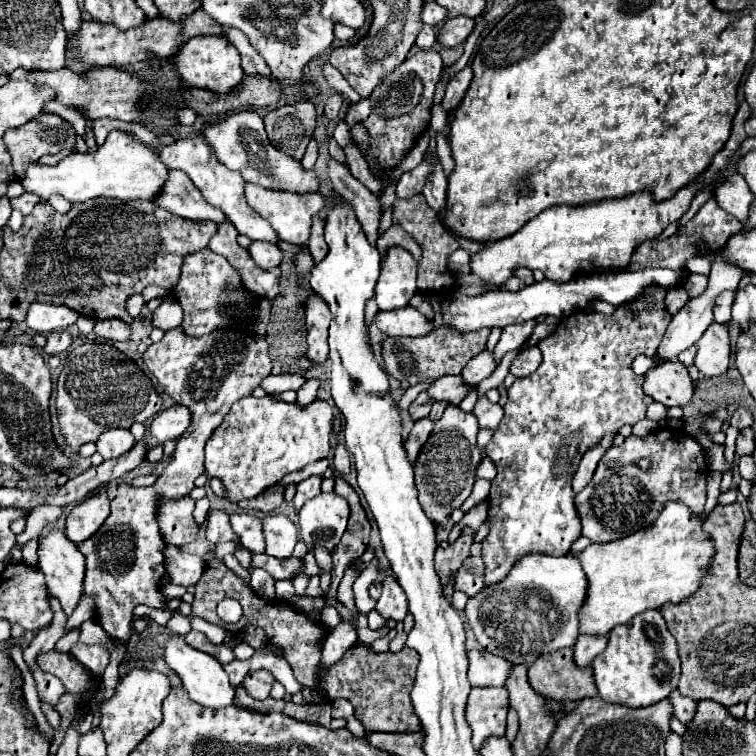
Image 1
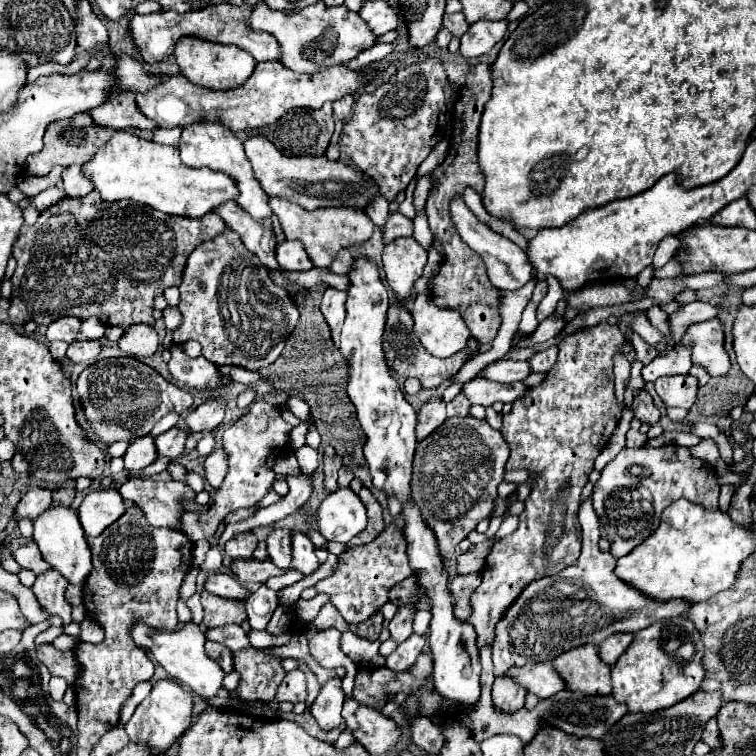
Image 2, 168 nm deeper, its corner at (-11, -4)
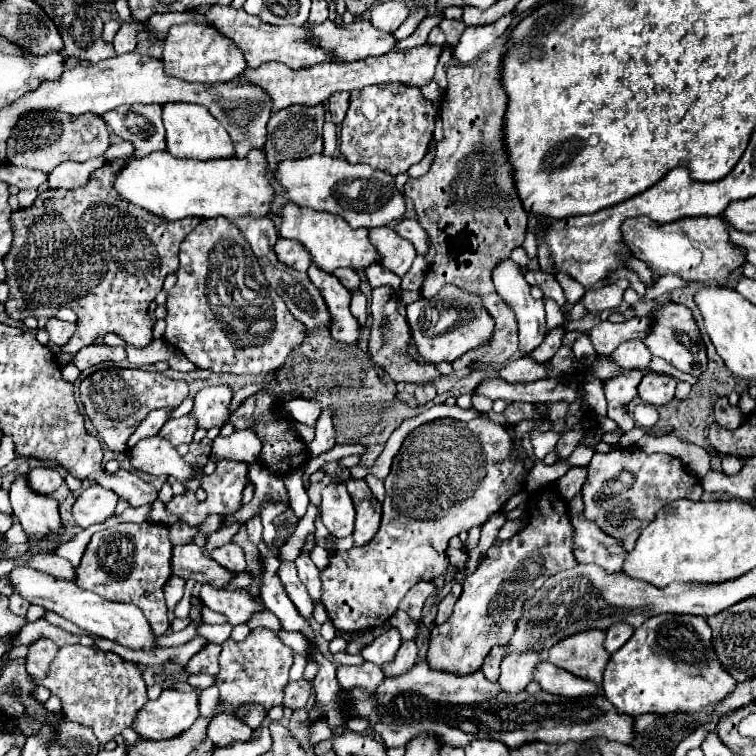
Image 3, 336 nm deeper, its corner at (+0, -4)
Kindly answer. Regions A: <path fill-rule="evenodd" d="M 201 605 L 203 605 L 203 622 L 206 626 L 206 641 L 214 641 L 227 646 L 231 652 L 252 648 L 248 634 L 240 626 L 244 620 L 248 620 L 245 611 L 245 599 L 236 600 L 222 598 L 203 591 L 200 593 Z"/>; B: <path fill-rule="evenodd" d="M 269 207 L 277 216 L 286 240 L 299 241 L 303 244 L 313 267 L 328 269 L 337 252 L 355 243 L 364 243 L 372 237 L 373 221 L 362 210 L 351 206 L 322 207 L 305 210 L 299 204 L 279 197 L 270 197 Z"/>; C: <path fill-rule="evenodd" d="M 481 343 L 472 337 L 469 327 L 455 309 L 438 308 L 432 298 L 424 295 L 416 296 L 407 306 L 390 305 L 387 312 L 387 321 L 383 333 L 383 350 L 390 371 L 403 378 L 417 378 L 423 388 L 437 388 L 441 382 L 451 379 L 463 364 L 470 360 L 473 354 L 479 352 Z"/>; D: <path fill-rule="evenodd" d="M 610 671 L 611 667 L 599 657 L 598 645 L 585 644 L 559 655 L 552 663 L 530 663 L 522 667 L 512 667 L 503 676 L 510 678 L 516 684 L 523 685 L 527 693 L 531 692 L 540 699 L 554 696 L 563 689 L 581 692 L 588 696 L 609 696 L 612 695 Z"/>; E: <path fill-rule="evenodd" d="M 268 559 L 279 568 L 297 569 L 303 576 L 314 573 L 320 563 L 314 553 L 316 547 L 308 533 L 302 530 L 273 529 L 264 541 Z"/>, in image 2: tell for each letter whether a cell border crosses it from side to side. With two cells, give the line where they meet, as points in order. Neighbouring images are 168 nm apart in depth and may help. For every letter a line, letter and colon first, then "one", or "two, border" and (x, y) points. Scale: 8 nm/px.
A: two, border (239, 625), (225, 624), (208, 629)
B: one
C: two, border (408, 307), (413, 332), (418, 341), (436, 357), (452, 355), (461, 350), (472, 338)
D: two, border (552, 663), (554, 671), (563, 680), (566, 688)
E: two, border (292, 531), (290, 534), (290, 563), (292, 567)

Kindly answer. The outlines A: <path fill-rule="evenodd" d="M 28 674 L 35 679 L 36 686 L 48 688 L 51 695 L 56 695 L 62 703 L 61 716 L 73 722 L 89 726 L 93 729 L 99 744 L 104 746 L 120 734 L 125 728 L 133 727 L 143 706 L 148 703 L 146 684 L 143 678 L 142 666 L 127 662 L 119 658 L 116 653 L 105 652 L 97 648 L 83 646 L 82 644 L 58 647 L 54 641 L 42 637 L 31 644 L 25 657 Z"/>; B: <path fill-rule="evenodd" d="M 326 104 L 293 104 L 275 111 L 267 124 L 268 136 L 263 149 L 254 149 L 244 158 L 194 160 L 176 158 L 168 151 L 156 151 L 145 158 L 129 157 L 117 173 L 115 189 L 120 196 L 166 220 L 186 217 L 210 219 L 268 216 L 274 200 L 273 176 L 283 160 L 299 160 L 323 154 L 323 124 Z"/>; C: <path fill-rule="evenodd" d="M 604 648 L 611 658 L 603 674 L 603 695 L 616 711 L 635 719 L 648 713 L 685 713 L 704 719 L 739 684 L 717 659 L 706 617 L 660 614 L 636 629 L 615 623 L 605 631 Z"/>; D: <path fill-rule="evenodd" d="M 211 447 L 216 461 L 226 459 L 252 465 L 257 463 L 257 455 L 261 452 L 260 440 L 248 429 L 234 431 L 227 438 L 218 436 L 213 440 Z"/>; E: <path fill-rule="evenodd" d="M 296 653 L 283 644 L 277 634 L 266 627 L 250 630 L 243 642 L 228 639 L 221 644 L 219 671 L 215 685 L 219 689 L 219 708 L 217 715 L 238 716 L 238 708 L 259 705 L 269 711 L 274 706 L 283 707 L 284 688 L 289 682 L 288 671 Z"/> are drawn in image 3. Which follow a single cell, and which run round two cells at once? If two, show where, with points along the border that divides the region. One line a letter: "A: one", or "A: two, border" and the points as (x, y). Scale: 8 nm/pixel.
A: two, border (59, 647), (46, 674), (42, 678), (35, 679)
B: two, border (263, 149), (268, 172), (272, 176)
C: two, border (634, 629), (630, 637), (611, 655)
D: one
E: one

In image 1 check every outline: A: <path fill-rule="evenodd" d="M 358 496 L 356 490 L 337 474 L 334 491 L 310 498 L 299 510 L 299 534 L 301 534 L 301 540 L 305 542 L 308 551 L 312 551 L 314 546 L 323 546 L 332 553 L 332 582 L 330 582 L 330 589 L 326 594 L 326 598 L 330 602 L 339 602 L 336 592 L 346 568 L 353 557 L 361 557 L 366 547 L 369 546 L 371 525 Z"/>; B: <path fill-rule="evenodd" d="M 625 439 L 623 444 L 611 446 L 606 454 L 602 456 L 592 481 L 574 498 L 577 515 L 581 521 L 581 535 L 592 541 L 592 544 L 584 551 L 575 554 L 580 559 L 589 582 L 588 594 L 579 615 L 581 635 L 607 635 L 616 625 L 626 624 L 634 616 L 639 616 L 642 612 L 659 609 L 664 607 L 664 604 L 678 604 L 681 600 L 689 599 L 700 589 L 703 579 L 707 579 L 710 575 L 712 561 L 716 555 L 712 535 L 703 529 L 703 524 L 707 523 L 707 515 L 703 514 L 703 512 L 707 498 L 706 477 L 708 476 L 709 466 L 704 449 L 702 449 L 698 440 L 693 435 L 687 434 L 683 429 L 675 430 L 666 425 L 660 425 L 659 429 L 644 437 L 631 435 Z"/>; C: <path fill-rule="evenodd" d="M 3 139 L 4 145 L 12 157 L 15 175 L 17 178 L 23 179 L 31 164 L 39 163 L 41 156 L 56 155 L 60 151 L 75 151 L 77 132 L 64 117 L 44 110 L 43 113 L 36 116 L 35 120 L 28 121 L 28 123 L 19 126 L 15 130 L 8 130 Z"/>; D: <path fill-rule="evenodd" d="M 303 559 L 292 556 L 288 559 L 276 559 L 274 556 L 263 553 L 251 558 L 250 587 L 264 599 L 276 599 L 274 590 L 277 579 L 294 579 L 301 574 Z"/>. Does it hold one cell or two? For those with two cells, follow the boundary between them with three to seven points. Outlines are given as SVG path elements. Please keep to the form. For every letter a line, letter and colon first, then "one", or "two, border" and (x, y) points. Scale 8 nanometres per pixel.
A: two, border (334, 491), (347, 501), (349, 513), (346, 527), (331, 551)
B: two, border (702, 513), (693, 511), (685, 503), (669, 500), (646, 527), (610, 542), (592, 543)
C: one
D: two, border (251, 571), (261, 568), (276, 579)

